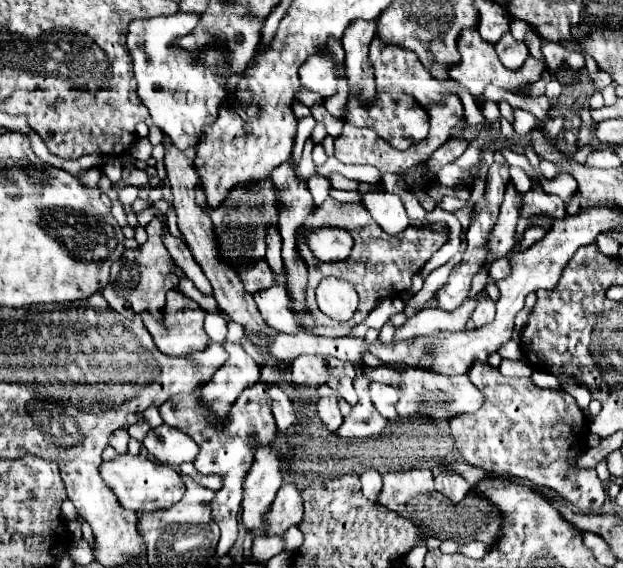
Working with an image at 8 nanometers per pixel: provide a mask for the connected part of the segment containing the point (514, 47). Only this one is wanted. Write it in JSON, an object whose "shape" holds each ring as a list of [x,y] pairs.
{"shape":[[[511,32],[503,34],[503,38],[495,44],[495,50],[497,50],[497,56],[503,60],[503,64],[507,68],[519,68],[519,66],[523,66],[525,58],[529,54],[527,46],[523,42],[515,40],[511,36]]]}

